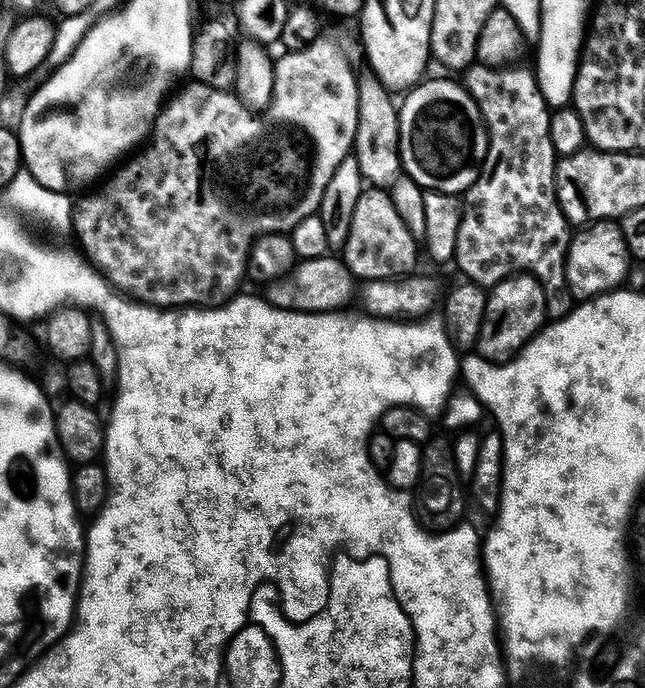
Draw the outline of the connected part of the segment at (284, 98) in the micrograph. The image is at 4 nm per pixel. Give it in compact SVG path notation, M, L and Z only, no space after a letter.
M321 38L304 48L289 50L284 58L275 61L276 89L273 90L272 106L282 108L288 120L292 118L294 122L311 128L320 146L318 152L326 150L332 144L339 144L340 137L349 131L350 122L358 120L360 76L356 68L348 72L348 65L354 60L351 55L344 60L347 54L349 53L345 46L340 45L338 41Z

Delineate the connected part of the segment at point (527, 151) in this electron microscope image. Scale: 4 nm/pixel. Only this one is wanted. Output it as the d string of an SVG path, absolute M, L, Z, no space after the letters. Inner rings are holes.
M476 62L462 77L462 83L480 107L484 126L488 129L488 153L478 169L474 186L462 200L464 213L462 226L458 230L456 260L461 273L471 283L479 284L485 290L495 288L507 276L530 274L532 264L540 264L540 268L544 268L544 264L548 264L548 268L556 268L556 264L567 264L568 248L574 235L564 205L556 193L558 157L554 142L550 142L552 112L540 92L540 82L535 71L531 67L510 67L514 66Z

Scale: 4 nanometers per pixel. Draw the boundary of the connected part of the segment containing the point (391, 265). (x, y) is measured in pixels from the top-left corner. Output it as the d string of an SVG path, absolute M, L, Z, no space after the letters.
M365 190L358 198L354 222L350 222L348 241L342 249L342 259L357 281L402 280L417 271L416 250L418 243L402 220L391 195L384 190Z

